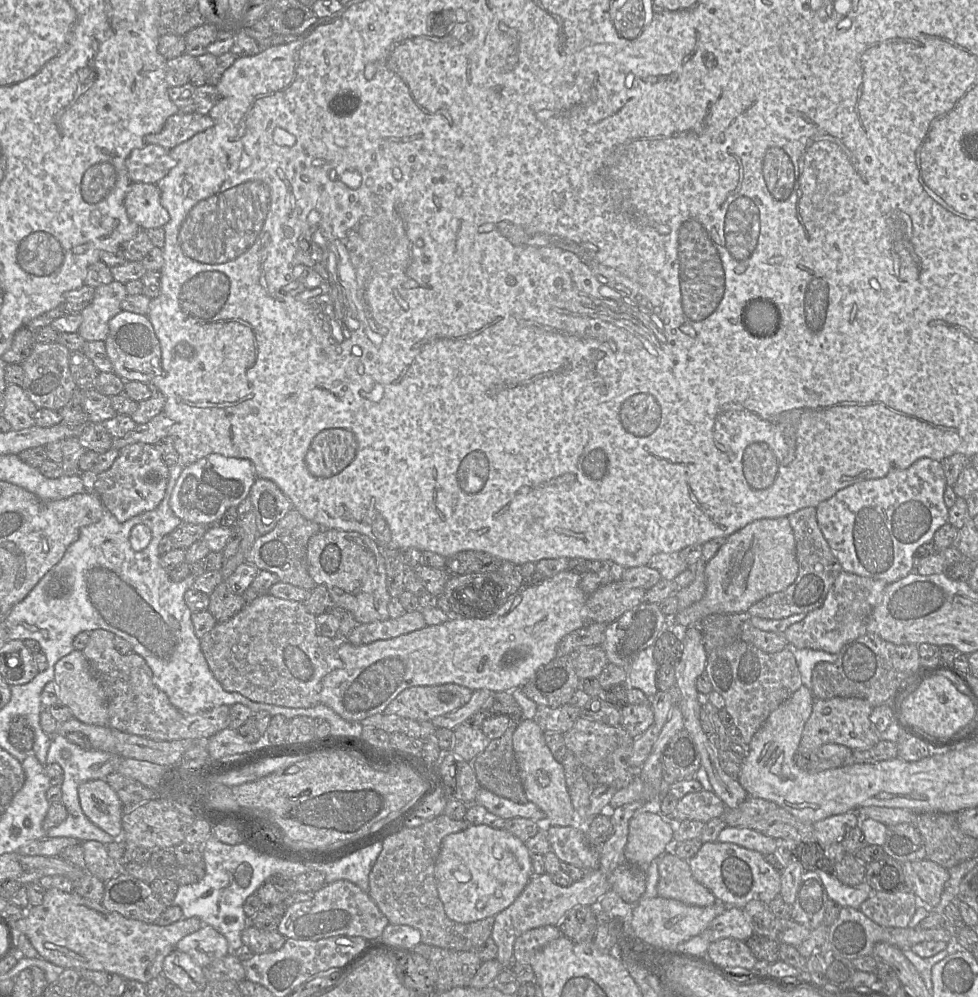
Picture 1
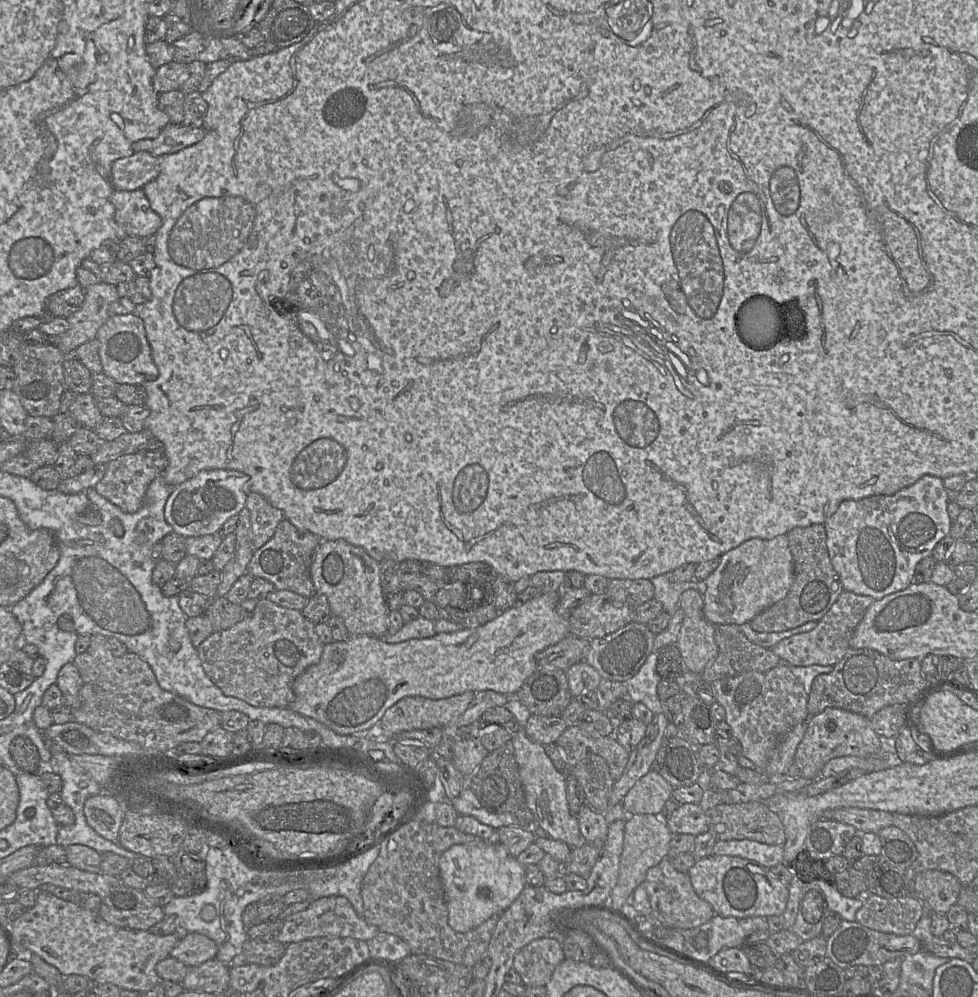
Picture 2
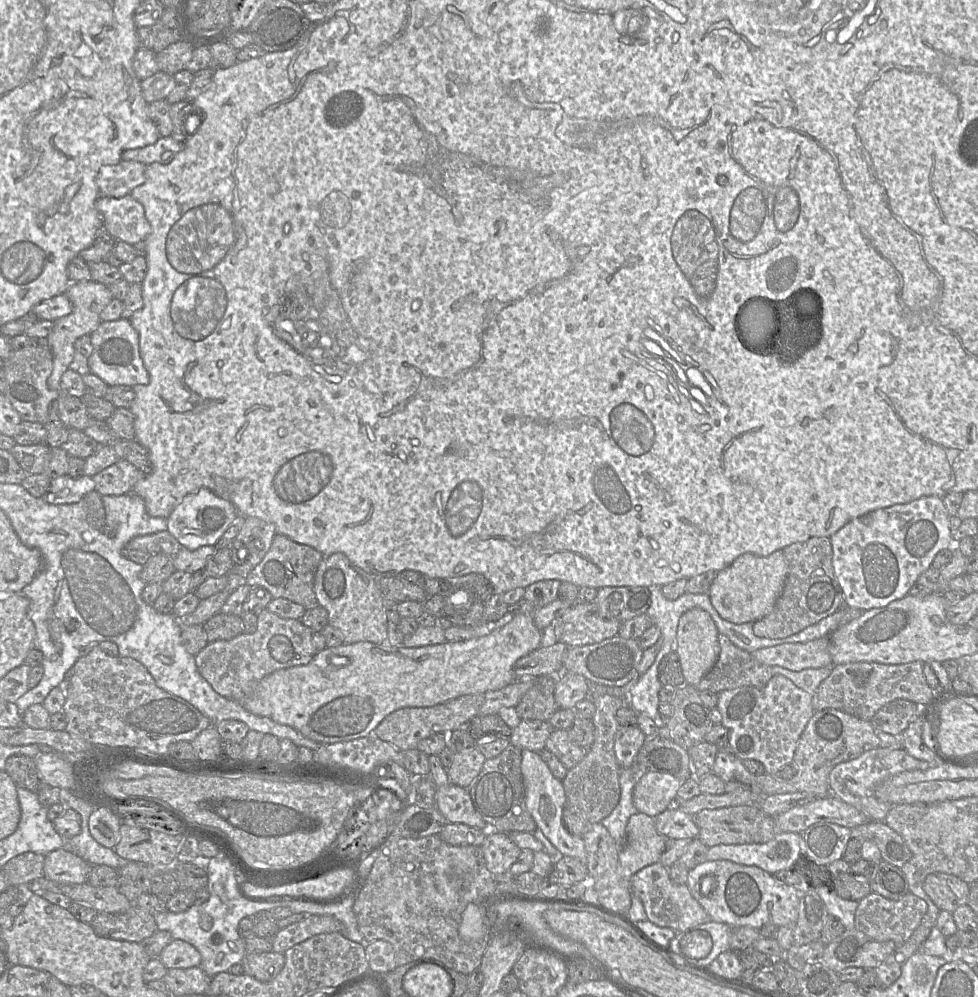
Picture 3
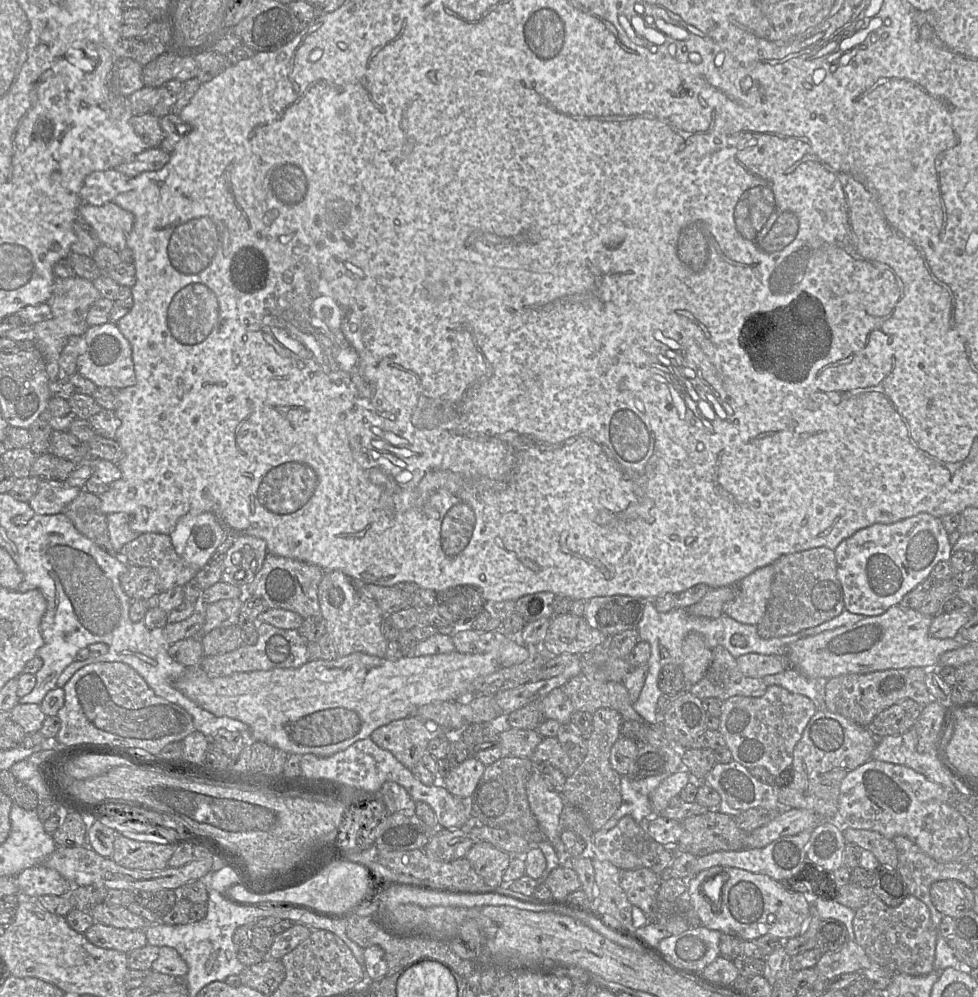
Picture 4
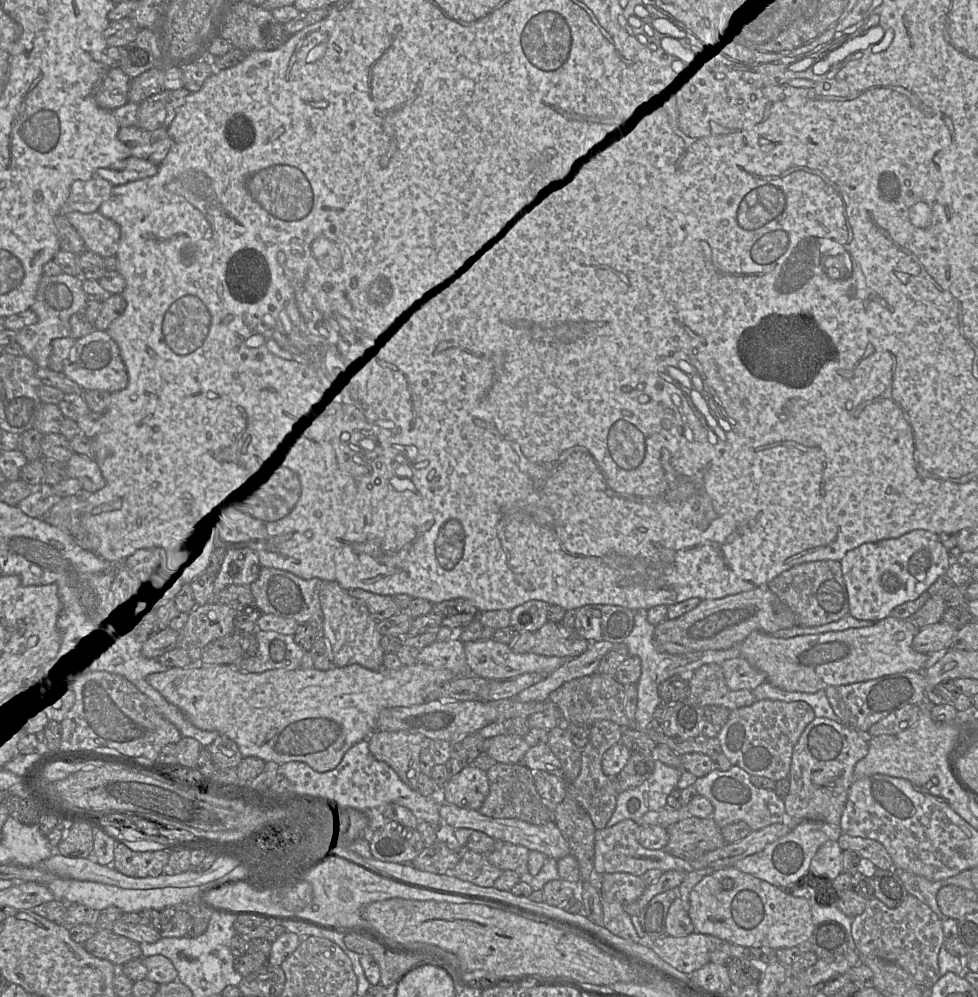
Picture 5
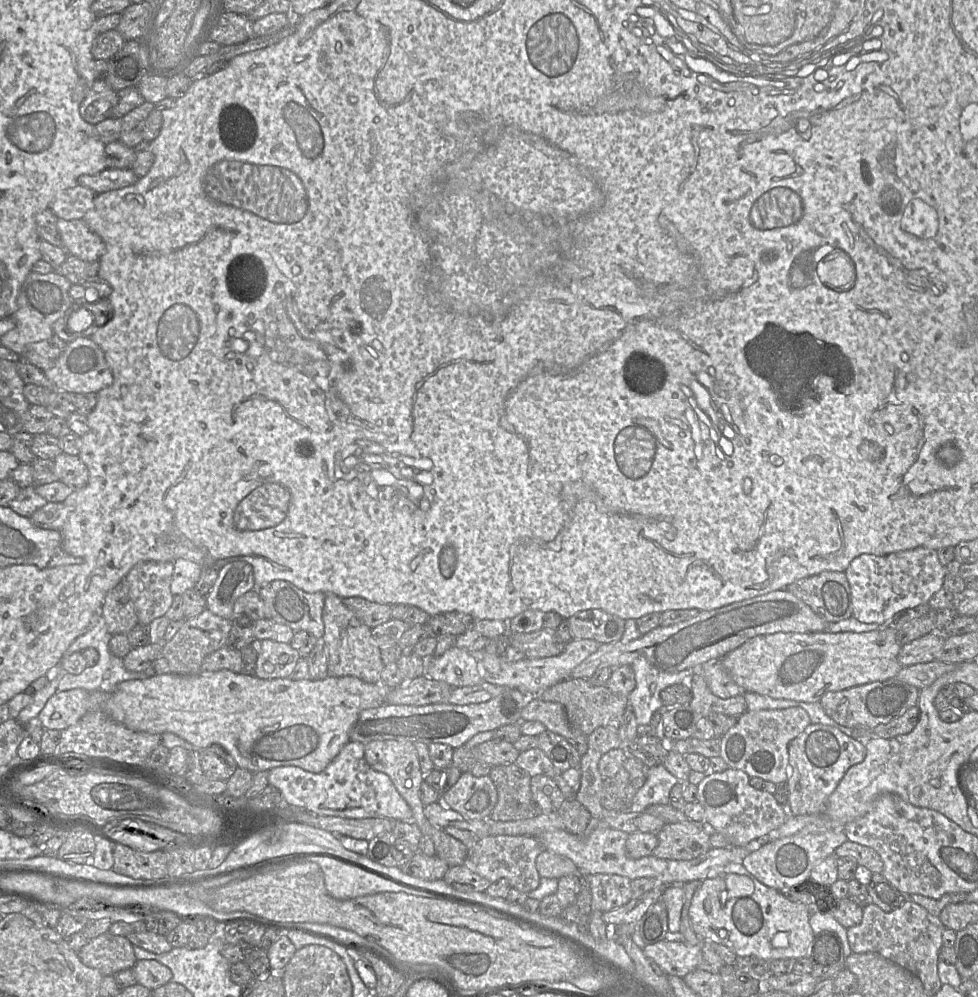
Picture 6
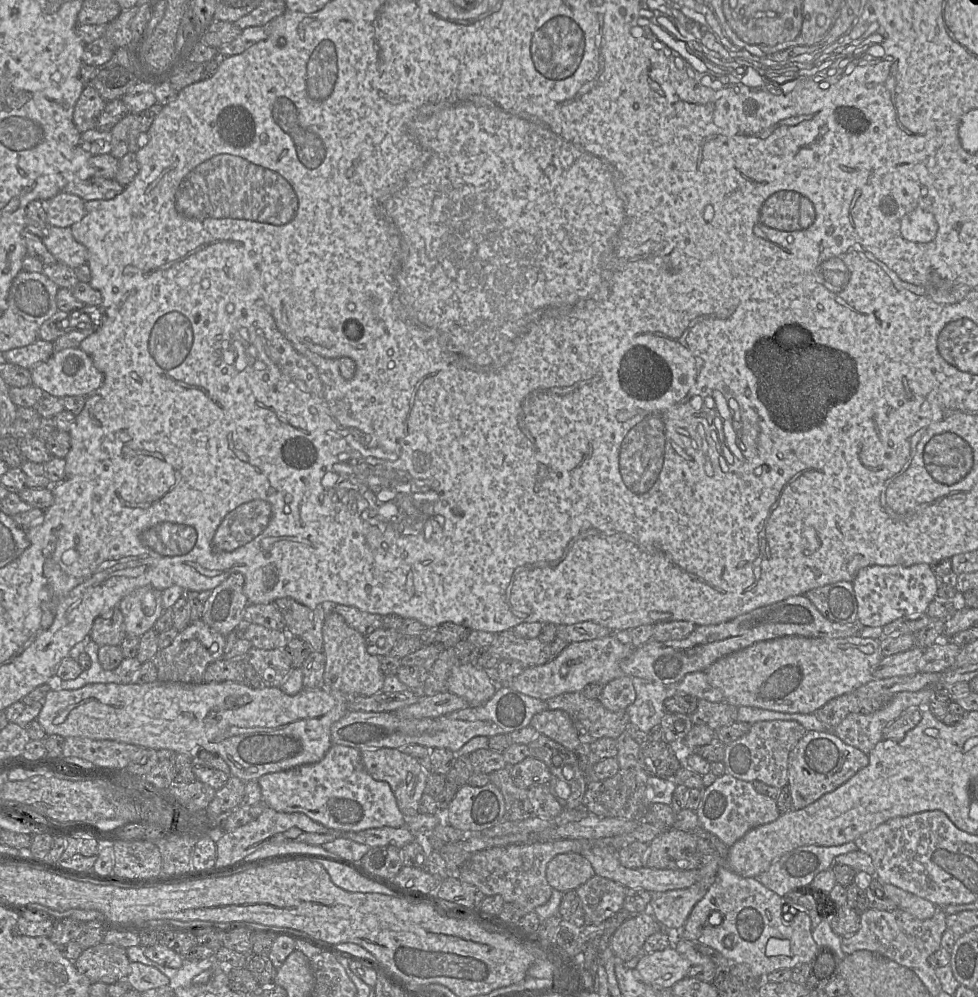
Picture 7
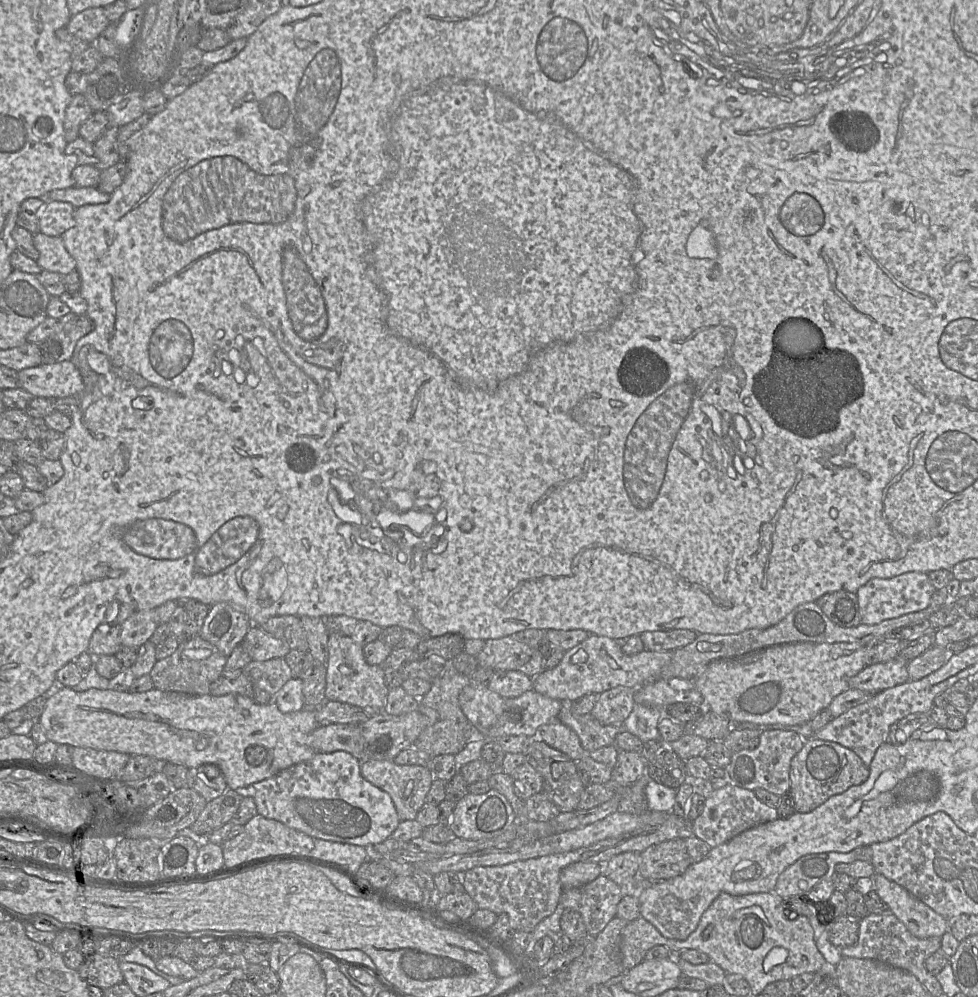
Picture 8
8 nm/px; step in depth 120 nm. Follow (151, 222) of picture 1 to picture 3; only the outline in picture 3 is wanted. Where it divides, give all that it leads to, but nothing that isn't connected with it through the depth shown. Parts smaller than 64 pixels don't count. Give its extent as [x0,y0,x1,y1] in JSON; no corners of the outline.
[96,194,151,245]

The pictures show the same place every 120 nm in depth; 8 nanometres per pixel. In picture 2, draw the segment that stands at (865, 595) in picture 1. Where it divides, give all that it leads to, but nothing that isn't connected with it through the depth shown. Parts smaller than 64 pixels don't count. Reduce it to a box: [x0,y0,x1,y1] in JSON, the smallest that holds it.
[771,590,875,666]

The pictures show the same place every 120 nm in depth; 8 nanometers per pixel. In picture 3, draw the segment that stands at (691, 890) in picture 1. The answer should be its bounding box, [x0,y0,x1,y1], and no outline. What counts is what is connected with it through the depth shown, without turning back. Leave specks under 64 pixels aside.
[630,862,711,932]

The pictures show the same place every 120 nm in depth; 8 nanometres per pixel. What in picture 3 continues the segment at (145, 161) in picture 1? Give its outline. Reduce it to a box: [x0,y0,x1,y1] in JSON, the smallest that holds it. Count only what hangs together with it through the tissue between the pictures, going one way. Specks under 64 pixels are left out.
[96,161,146,198]

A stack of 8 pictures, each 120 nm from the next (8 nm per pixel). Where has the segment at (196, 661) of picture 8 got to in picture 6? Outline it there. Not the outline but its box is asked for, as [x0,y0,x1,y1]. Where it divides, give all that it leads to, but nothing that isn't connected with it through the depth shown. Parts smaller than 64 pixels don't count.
[161,608,231,674]

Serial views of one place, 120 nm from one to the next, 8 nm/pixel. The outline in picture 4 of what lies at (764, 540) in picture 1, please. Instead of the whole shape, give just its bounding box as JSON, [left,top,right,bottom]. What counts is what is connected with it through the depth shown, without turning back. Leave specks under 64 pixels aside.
[724,564,773,625]

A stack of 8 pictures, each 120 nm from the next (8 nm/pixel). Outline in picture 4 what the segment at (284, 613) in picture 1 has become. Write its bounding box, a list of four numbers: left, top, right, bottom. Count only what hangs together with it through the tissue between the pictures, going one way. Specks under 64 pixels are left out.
[200,621,309,677]

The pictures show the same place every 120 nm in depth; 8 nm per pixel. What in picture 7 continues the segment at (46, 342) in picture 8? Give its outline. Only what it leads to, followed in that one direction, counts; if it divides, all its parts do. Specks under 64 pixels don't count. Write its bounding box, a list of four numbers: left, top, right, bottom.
[54,305,102,352]

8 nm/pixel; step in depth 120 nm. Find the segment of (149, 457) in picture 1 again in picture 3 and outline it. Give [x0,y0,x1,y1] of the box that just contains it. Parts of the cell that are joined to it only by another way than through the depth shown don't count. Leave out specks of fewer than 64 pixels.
[92,460,145,496]

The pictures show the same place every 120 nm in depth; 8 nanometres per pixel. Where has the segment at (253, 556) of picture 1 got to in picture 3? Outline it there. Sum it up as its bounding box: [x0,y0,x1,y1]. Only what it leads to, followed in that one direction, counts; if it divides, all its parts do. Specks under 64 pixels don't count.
[245,534,324,609]

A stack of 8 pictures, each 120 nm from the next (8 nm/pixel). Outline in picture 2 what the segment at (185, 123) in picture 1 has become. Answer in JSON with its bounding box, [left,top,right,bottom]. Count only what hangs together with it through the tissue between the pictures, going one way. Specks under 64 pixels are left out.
[132,124,206,157]

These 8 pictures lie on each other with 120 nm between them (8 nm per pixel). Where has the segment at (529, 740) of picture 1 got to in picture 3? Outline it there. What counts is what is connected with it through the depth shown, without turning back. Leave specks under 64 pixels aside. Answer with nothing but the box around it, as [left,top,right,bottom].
[521,749,587,863]

